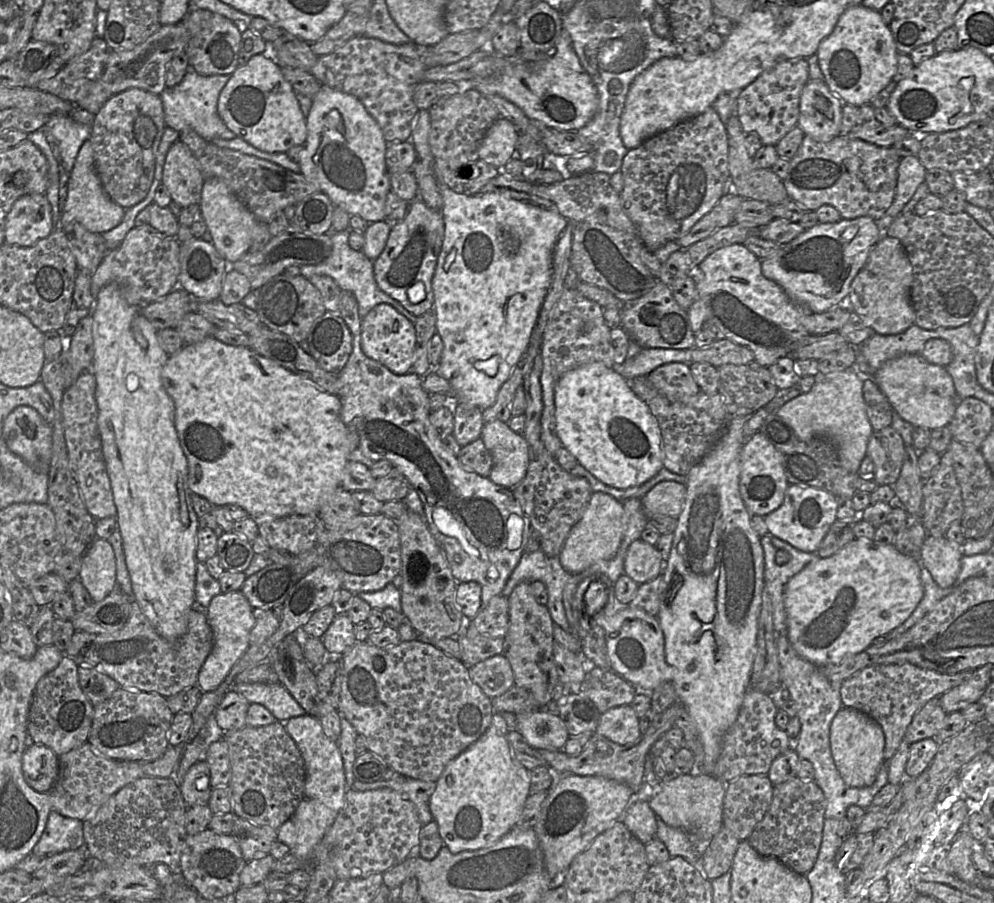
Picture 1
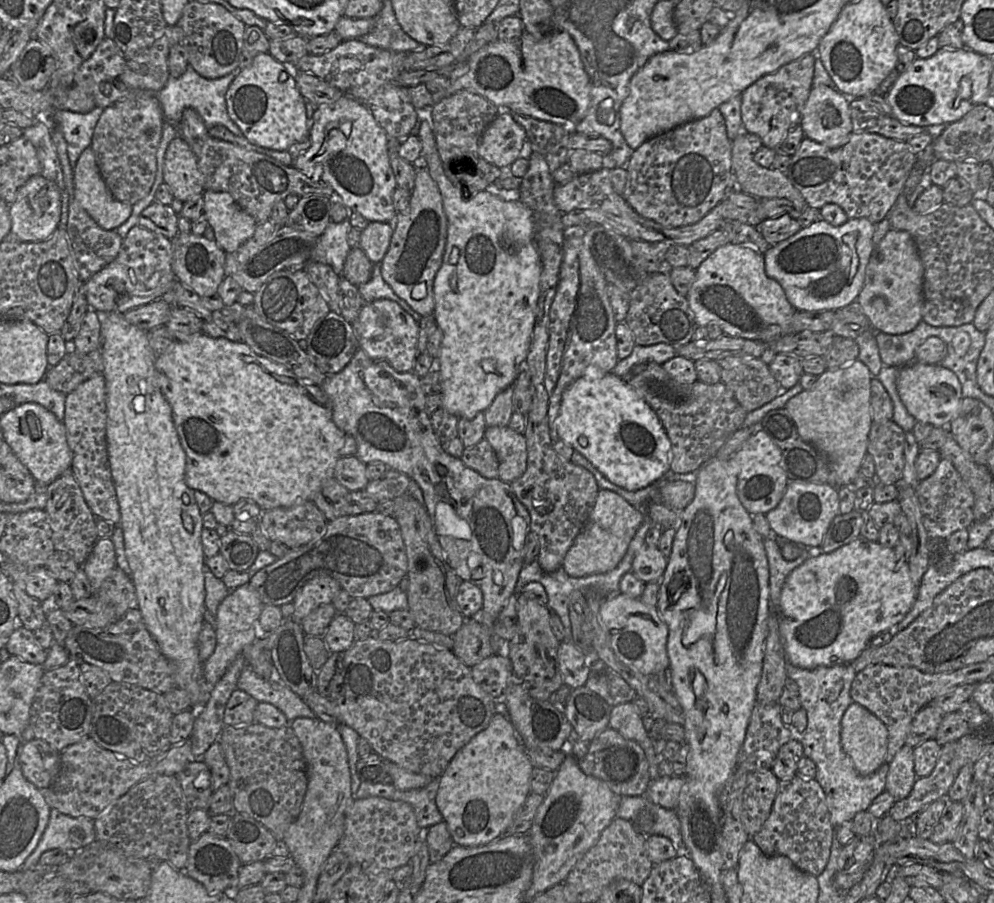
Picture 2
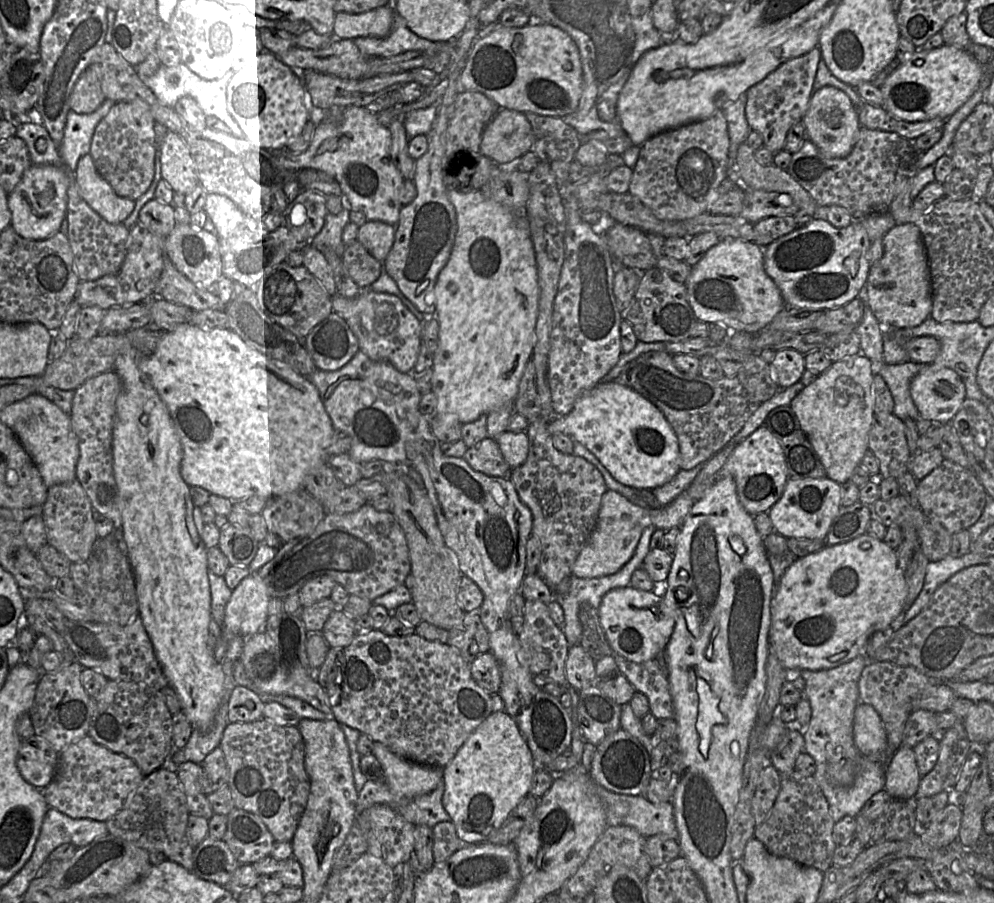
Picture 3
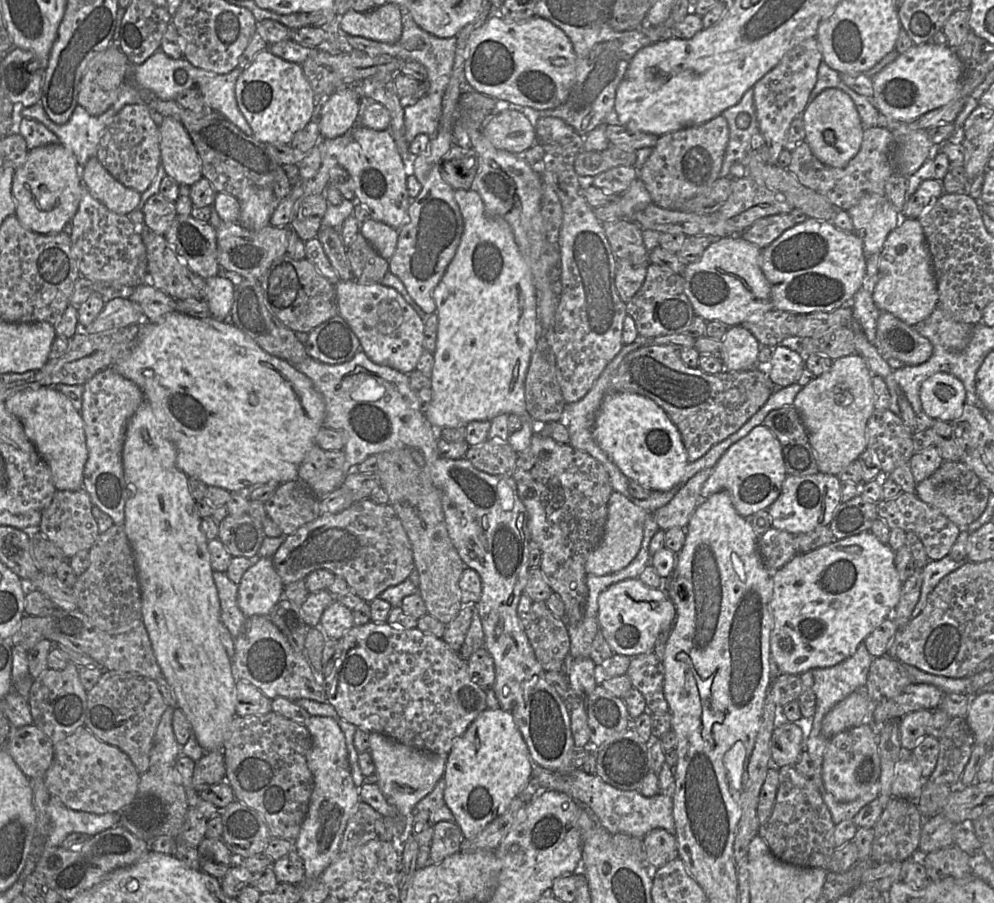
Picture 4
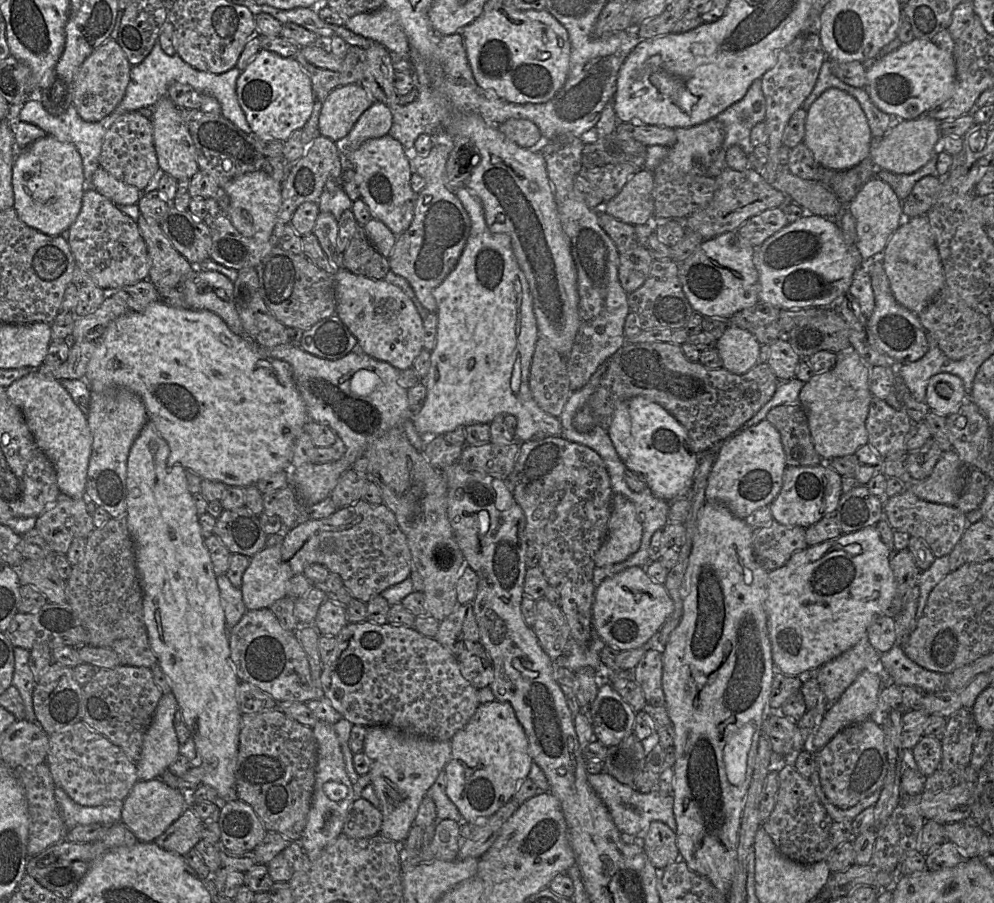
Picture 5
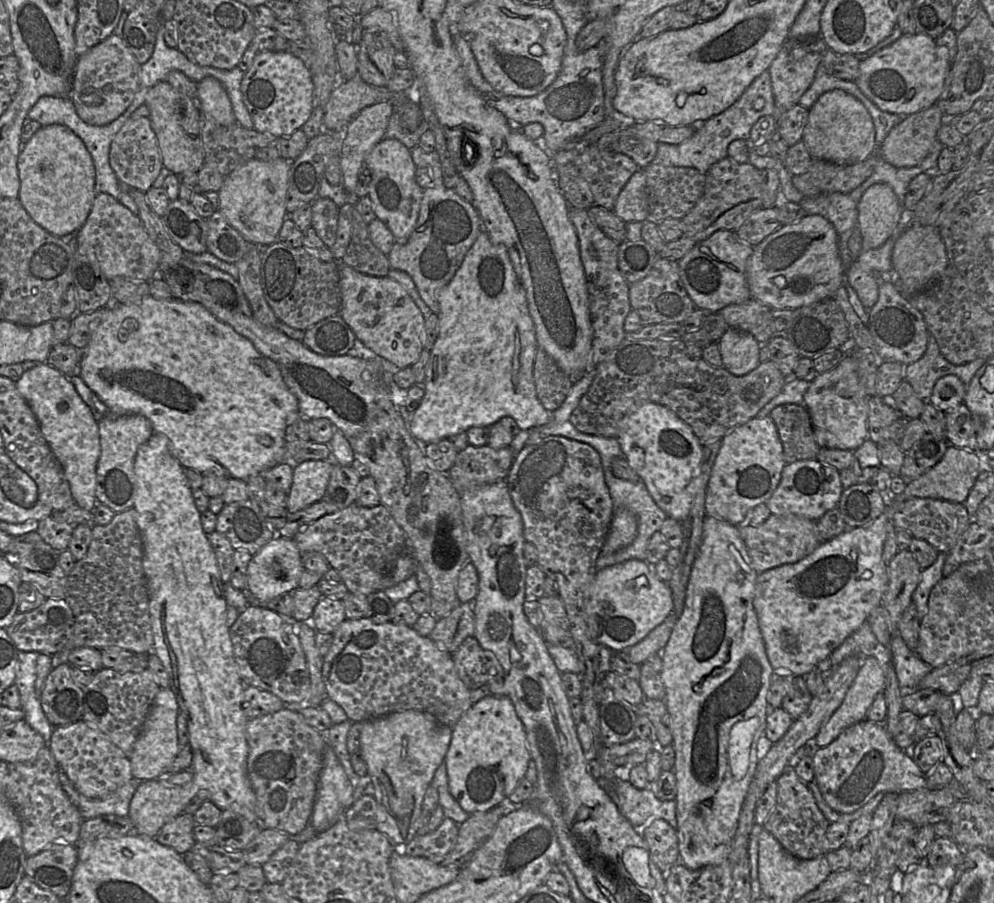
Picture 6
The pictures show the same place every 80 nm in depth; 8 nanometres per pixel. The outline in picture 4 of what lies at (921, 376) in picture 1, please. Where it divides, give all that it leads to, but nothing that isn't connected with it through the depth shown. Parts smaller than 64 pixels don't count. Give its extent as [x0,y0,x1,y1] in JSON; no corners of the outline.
[920,372,966,422]

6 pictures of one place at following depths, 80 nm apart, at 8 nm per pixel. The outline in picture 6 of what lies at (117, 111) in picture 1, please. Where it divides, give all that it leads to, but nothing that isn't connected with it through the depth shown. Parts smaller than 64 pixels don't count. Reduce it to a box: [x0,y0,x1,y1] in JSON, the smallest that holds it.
[109,117,163,192]

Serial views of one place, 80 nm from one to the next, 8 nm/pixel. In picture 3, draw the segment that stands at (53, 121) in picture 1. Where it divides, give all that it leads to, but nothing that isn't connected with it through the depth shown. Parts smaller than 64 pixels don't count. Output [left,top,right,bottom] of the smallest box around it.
[59,99,115,171]

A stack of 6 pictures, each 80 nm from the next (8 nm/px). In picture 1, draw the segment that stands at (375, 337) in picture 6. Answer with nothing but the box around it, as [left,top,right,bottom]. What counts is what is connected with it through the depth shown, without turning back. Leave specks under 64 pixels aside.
[360,303,416,375]

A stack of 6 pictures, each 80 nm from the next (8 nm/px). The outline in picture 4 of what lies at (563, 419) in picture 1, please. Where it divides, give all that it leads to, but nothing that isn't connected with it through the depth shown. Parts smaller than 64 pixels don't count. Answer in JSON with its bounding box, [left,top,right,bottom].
[592,393,687,491]

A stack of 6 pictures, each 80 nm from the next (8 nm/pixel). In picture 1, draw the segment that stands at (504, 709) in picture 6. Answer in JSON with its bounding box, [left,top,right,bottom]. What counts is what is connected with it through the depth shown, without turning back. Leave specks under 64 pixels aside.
[429,713,530,851]

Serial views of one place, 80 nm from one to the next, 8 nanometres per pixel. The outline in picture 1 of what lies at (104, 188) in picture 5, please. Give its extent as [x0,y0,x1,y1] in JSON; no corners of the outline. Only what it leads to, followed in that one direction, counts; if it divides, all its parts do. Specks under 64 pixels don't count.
[61,139,126,234]

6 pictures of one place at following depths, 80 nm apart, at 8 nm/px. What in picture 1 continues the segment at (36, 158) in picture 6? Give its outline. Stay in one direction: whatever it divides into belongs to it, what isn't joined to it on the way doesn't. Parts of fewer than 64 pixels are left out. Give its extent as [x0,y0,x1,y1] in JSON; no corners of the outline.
[4,194,55,247]

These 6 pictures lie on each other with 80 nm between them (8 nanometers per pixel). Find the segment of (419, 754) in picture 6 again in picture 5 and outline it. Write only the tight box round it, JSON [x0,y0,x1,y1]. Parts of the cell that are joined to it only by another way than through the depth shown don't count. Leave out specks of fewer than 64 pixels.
[363,726,451,843]

